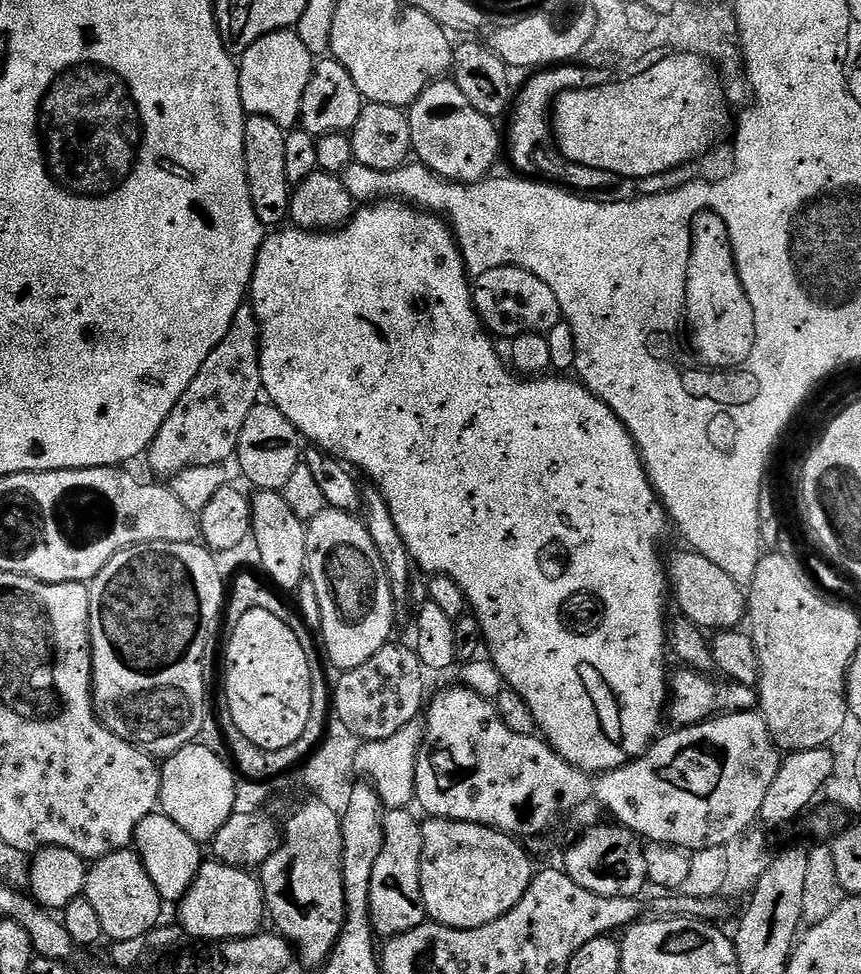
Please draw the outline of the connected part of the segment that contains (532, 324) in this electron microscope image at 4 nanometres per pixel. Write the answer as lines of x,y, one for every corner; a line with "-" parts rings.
521,268
486,270
486,274
475,277
471,290
476,313
493,337
511,338
522,334
546,334
554,330
554,326
562,323
554,290
550,290
550,286
542,282
542,278

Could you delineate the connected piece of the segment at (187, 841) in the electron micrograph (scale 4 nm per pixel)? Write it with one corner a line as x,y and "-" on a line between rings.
153,814
142,818
138,824
134,850
143,860
146,874
150,874
150,882
154,882
161,901
179,902
188,893
202,863
200,848
198,841
190,838
190,834
186,834
186,830
169,816

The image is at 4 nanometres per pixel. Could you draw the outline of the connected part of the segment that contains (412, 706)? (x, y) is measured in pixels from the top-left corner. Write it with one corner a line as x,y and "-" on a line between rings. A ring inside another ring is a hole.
389,642
386,646
382,646
382,650
374,654
374,658
369,658
367,662
362,662
362,666
343,673
337,684
335,681
334,691
330,696
334,715
342,718
342,722
346,722
346,726
350,726
350,730
354,730
354,734
362,742
381,740
390,738
390,734
398,734
398,730
402,730
402,726
417,719
425,707
424,676
426,677
426,670
420,665
415,647
408,645
407,648
404,644
396,643

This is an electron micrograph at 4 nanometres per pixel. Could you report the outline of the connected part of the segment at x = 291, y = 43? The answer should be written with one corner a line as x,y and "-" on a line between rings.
295,30
271,32
258,38
258,42
254,42
254,46
239,57
238,67
245,113
270,118
270,122
278,122
278,126
286,130
295,129
300,122
302,94
306,94
306,82
310,82
314,67
310,50
306,50
306,45

